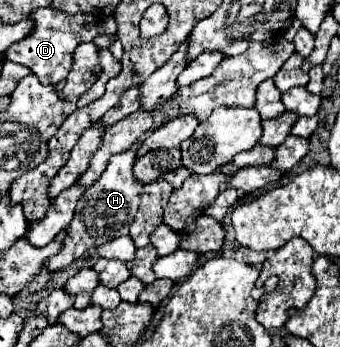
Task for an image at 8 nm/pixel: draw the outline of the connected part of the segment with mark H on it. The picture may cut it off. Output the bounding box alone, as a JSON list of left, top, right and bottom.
[43,127,159,271]

